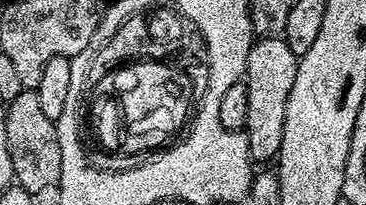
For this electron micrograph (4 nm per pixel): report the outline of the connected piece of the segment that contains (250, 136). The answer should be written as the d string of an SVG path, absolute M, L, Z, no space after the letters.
M258 38L249 50L243 81L247 84L247 121L244 136L249 146L249 157L254 164L265 165L276 160L279 145L283 145L283 121L287 117L287 97L295 85L298 56L291 53L284 38Z

